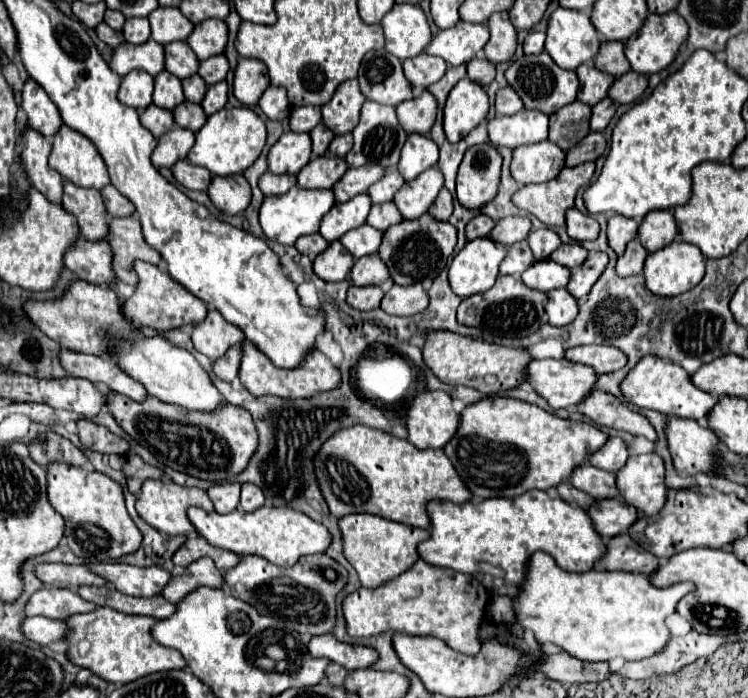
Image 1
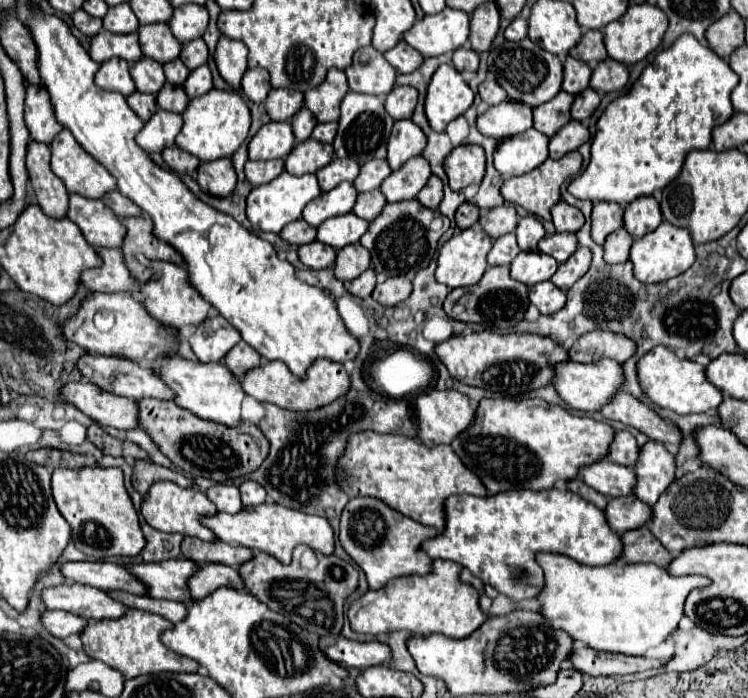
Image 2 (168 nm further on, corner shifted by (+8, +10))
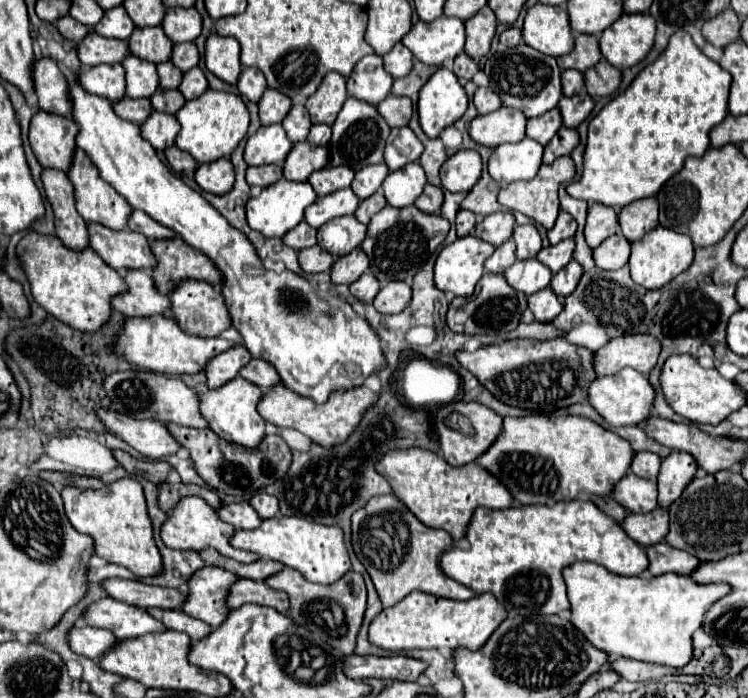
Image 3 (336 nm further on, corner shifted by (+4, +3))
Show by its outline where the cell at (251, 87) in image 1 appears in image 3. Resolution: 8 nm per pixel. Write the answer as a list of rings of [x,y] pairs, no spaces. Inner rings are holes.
[[[210,34],[204,46],[204,64],[220,80],[228,84],[236,84],[238,72],[242,70],[238,40]]]

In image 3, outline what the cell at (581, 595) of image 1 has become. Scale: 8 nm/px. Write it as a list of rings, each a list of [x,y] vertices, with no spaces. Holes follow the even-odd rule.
[[[574,562],[564,568],[564,580],[572,604],[572,624],[592,642],[592,646],[608,654],[676,668],[682,668],[692,660],[692,634],[702,626],[710,604],[724,598],[732,590],[728,584],[698,584],[690,576],[678,574],[662,574],[656,578],[618,576],[594,562]]]

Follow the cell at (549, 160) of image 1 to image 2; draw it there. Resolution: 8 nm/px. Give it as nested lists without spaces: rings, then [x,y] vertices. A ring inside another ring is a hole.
[[[528,129],[518,137],[508,137],[494,153],[494,167],[504,177],[530,173],[548,159],[548,145],[550,137],[538,133],[536,129]]]

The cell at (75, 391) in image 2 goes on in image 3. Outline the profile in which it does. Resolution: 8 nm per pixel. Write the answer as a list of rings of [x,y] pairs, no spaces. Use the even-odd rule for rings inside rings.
[[[110,410],[100,412],[102,422],[112,434],[116,434],[118,438],[122,438],[132,448],[152,460],[162,460],[164,456],[172,456],[180,450],[180,444],[164,424],[158,424],[154,420],[130,420],[128,416]]]

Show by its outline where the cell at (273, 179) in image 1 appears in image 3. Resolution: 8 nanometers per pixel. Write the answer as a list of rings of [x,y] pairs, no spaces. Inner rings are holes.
[[[264,164],[264,166],[250,166],[246,170],[246,182],[250,186],[266,188],[268,184],[274,184],[282,178],[282,166],[278,164]]]

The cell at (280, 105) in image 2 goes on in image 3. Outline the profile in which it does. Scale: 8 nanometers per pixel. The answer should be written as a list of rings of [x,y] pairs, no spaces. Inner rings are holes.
[[[266,88],[266,92],[262,94],[260,102],[258,102],[258,114],[260,114],[260,124],[262,126],[270,126],[280,122],[286,112],[290,110],[292,100],[288,96],[282,96],[282,92],[274,90],[274,88]]]

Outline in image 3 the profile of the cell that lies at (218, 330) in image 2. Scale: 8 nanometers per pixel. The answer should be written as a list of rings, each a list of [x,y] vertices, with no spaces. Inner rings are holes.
[[[244,346],[238,348],[230,348],[230,352],[222,352],[222,356],[216,356],[216,360],[212,360],[206,366],[206,378],[208,378],[208,388],[222,388],[222,384],[234,380],[240,370],[250,362],[250,352]]]

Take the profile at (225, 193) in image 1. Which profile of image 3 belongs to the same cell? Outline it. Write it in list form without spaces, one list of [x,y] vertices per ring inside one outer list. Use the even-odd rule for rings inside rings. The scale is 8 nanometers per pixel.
[[[220,158],[220,160],[208,162],[208,164],[200,164],[196,168],[194,180],[204,192],[226,194],[234,184],[234,168],[232,168],[230,160]]]

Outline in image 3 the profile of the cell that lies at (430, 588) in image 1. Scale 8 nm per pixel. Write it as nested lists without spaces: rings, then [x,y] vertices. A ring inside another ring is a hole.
[[[412,592],[392,608],[384,608],[370,624],[368,640],[384,650],[424,650],[424,648],[468,648],[478,650],[492,632],[506,620],[506,610],[492,594],[480,594],[470,600],[448,600],[422,592]]]

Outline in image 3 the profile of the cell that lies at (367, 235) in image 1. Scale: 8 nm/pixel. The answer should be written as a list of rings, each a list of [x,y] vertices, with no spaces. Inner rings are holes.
[[[340,216],[330,220],[326,226],[318,228],[318,246],[334,256],[352,252],[362,244],[366,236],[366,226],[354,216]]]

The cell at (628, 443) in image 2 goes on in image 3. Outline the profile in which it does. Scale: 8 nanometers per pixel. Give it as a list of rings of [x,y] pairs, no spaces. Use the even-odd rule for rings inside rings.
[[[638,452],[634,456],[634,462],[632,462],[630,470],[640,478],[656,480],[660,464],[662,464],[662,458],[658,454],[654,454],[654,452]]]

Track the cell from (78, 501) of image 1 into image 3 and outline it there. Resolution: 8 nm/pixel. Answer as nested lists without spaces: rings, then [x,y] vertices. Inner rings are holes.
[[[120,478],[102,490],[82,490],[74,486],[66,486],[62,490],[64,508],[70,524],[88,534],[94,540],[96,554],[106,558],[112,564],[126,566],[140,578],[156,576],[162,572],[162,556],[154,542],[152,522],[146,508],[146,498],[142,486],[134,478]]]

